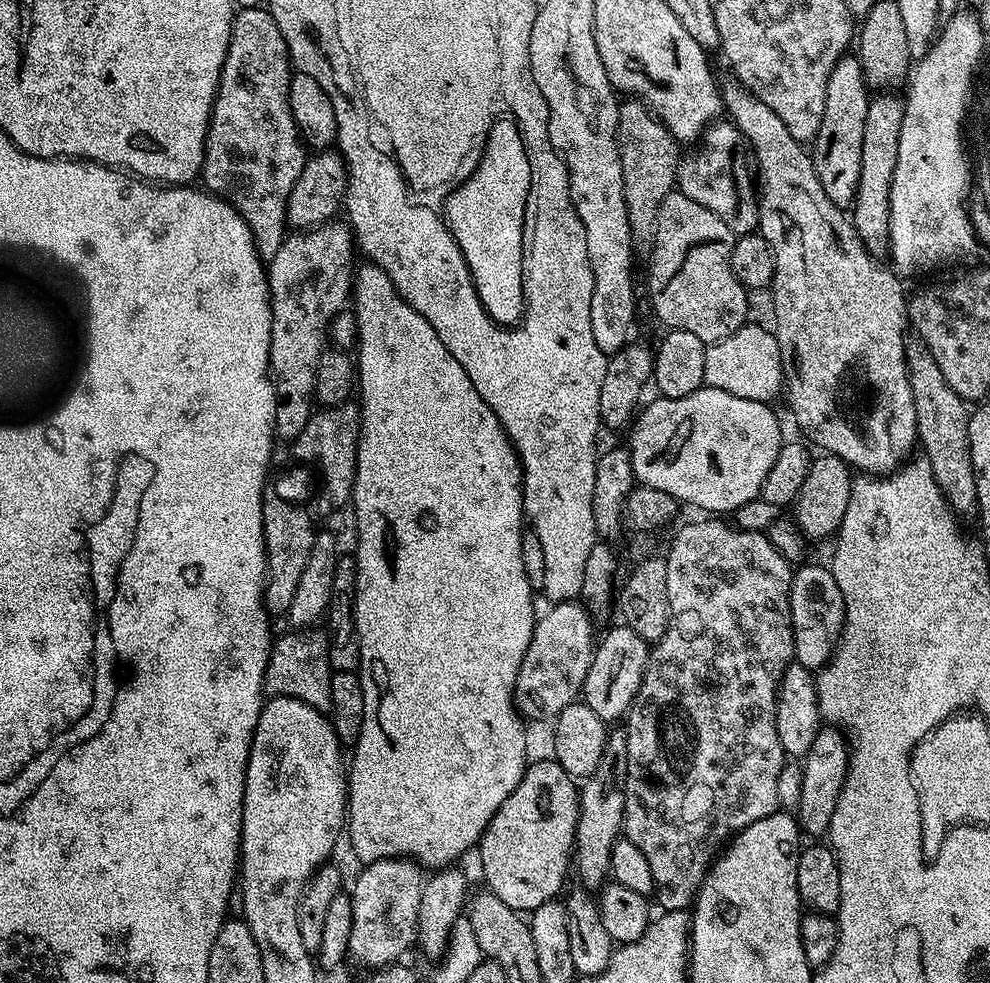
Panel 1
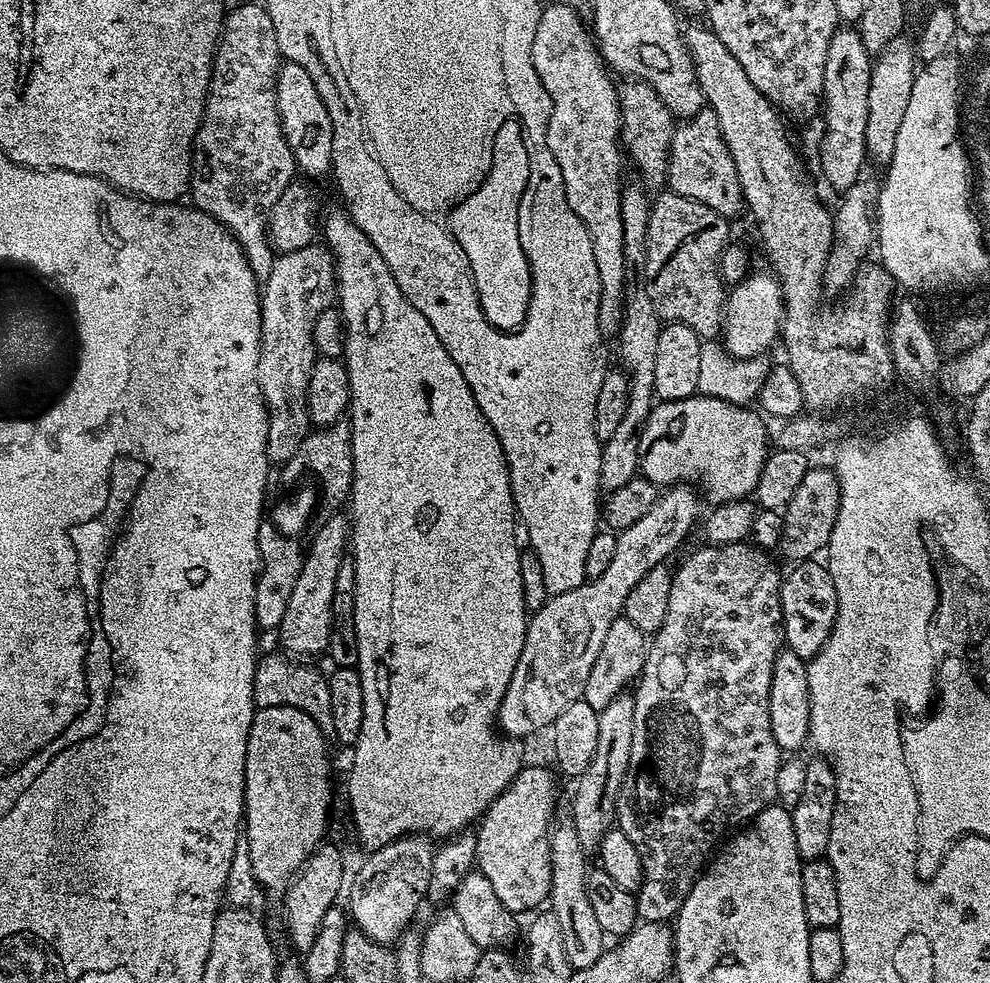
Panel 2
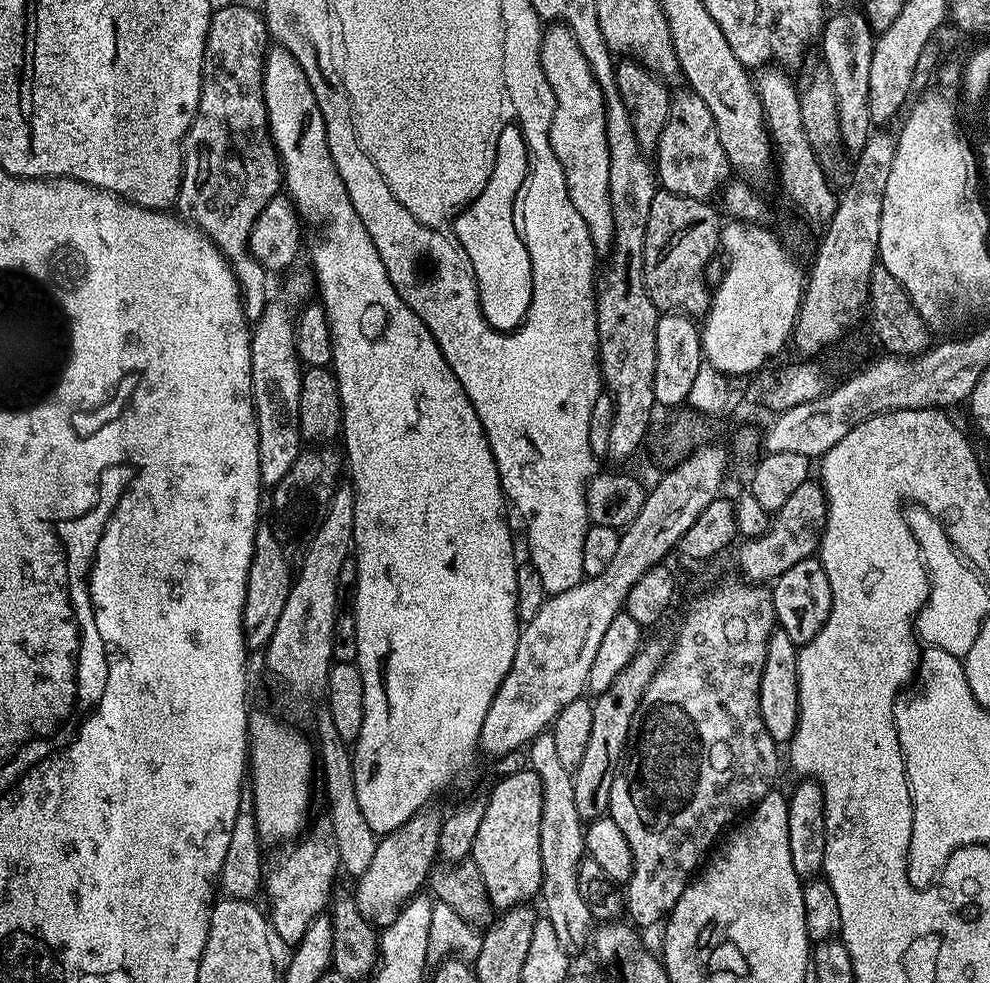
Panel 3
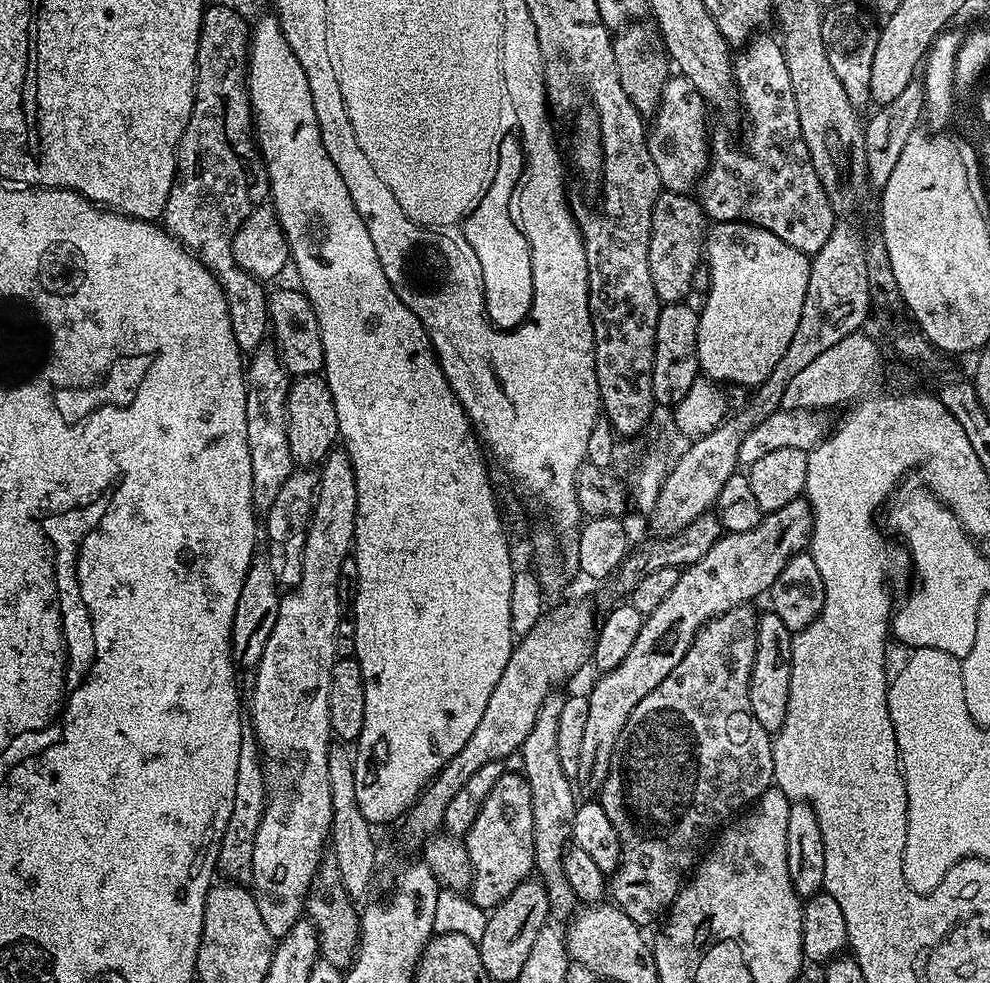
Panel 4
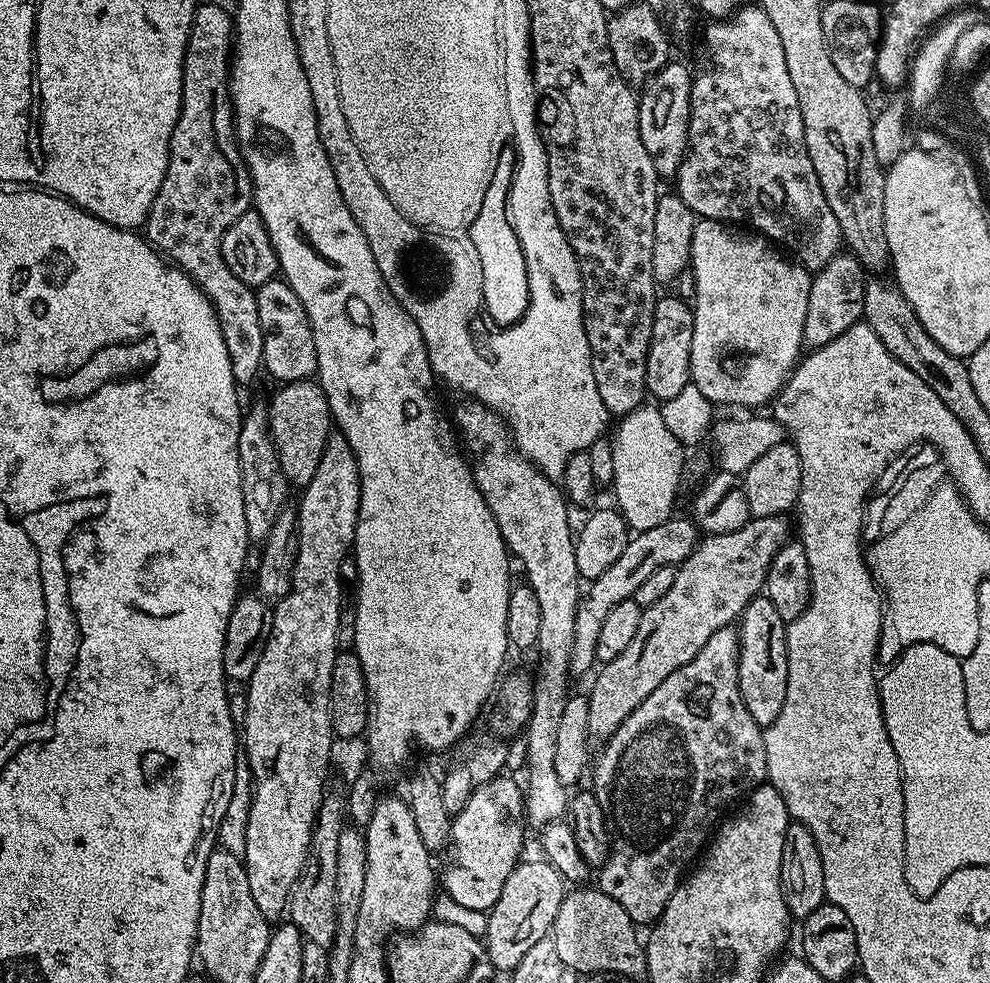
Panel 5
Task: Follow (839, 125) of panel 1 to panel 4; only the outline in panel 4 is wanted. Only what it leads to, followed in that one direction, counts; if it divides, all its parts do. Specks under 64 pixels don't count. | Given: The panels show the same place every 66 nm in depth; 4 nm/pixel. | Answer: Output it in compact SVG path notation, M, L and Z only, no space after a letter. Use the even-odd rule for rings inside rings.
M836 4L827 9L822 18L822 42L826 42L830 66L834 66L834 74L838 74L842 90L846 90L846 98L850 98L857 110L863 109L863 104L867 105L872 98L870 66L874 63L874 46L878 46L880 37L877 21L869 9L868 12L856 4Z

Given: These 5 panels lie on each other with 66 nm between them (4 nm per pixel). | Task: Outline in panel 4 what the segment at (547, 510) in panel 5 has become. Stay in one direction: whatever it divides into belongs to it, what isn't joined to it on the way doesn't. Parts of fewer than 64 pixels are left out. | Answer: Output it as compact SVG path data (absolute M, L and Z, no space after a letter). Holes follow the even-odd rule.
M553 690L546 702L542 702L542 710L538 710L538 718L534 718L534 726L530 729L530 734L526 734L526 742L522 742L518 761L520 760L519 767L523 776L528 780L534 806L535 871L548 895L551 915L555 919L557 916L558 919L567 921L578 908L576 895L574 890L570 890L570 882L564 872L564 849L569 847L572 840L572 823L578 797L573 781L562 770L562 762L558 758L558 714L562 714L565 699L565 693Z

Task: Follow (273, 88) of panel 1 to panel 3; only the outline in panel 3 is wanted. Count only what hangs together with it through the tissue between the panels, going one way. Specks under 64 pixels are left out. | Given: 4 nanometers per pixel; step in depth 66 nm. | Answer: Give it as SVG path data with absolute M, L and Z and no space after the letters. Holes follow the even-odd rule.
M228 4L213 11L204 51L200 101L194 122L190 122L190 130L184 136L184 173L174 205L175 211L183 219L216 243L216 249L236 271L244 298L244 316L250 322L262 318L270 299L269 273L252 257L248 248L250 230L258 214L262 214L266 202L277 196L282 188L280 155L272 144L272 137L268 135L268 111L264 101L264 58L269 47L268 25L257 9L255 12L244 4Z

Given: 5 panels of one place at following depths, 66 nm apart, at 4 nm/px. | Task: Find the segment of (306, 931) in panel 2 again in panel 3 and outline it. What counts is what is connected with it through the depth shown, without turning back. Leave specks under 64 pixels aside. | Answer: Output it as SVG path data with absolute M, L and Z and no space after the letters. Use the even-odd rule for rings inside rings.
M324 818L315 824L316 821L307 834L281 847L284 849L273 858L272 865L267 865L263 877L262 892L264 896L268 895L266 915L271 931L277 941L280 939L287 946L295 946L302 934L306 934L310 922L314 922L314 918L325 911L334 896L332 883L336 880L336 872L341 871L340 855L331 824Z

